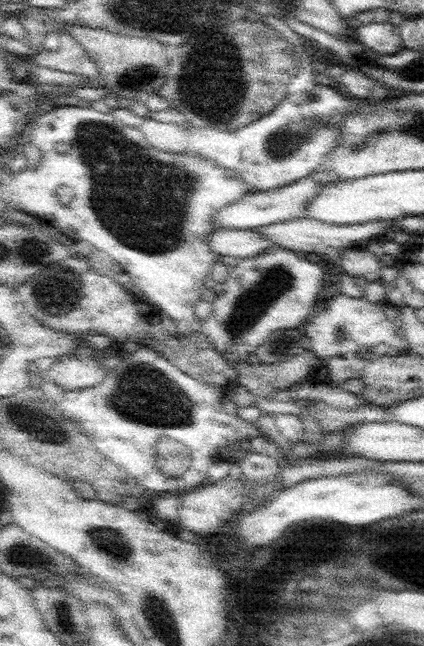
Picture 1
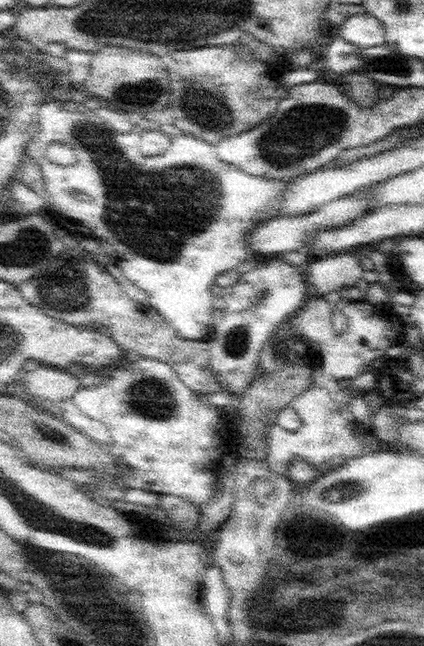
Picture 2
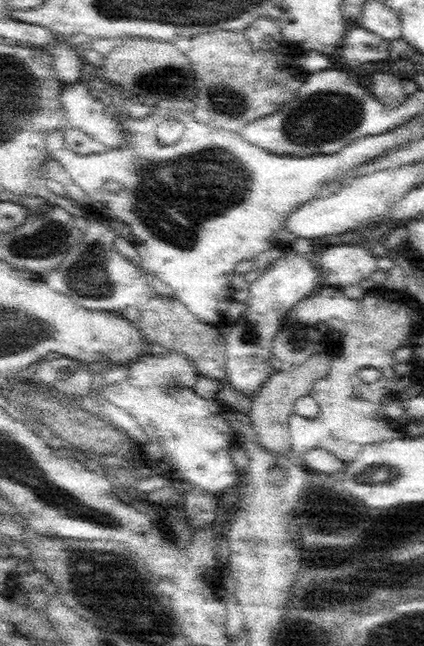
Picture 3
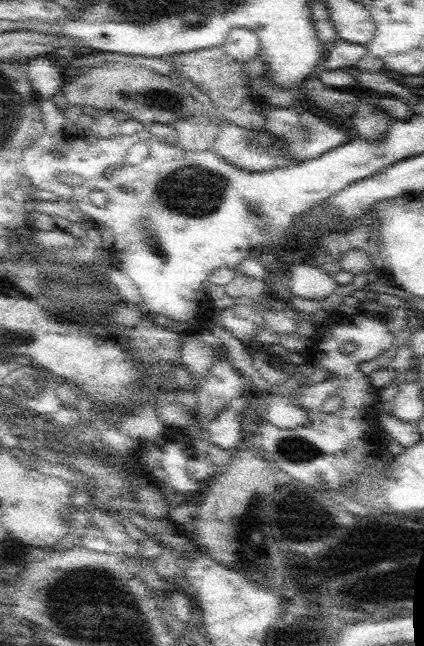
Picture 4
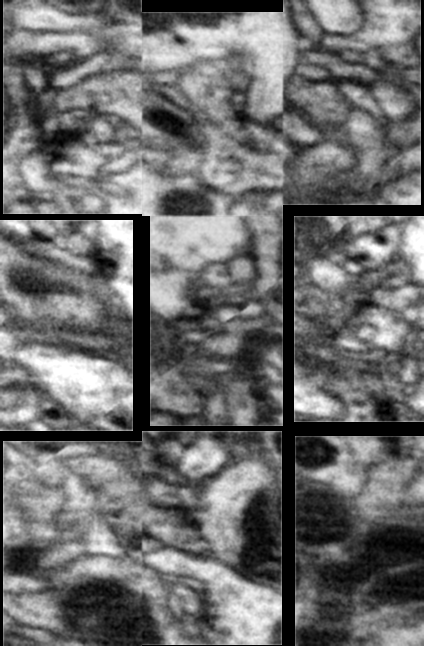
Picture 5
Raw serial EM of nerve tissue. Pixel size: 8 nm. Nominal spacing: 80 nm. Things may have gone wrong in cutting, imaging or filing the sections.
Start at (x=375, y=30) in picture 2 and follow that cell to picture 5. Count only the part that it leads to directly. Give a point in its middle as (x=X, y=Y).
(x=340, y=12)

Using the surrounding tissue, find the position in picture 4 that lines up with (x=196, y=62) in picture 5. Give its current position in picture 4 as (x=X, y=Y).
(x=203, y=45)

